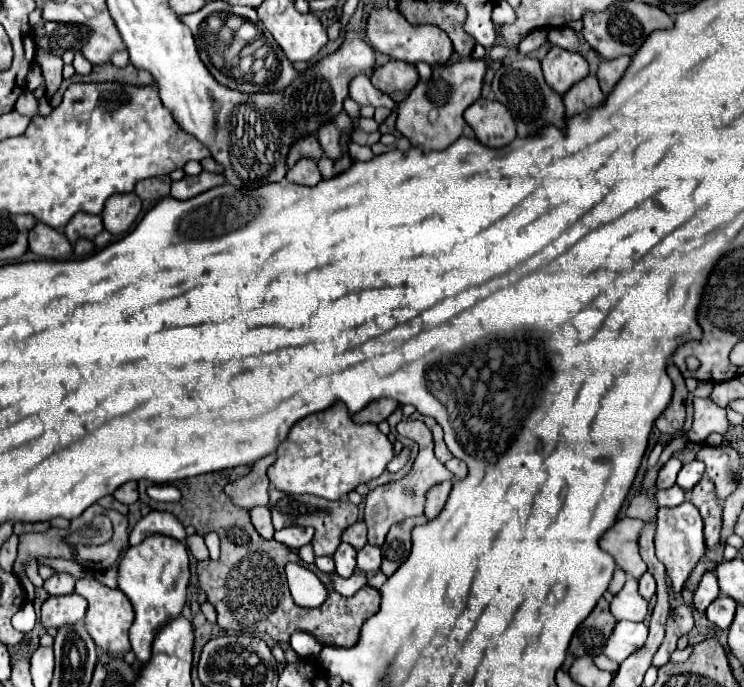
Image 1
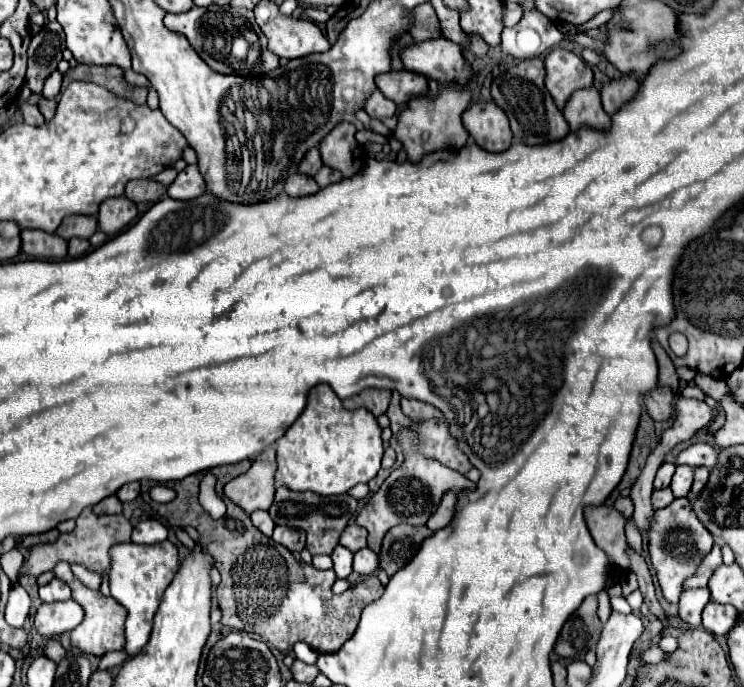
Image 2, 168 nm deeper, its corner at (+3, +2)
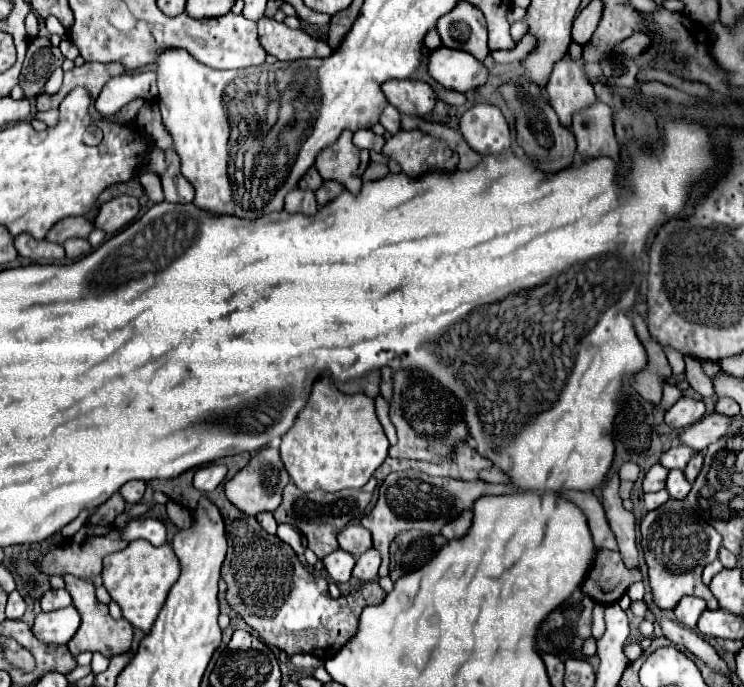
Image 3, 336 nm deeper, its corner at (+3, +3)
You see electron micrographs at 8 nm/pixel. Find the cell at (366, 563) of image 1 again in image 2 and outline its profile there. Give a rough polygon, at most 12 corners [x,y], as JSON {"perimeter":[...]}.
{"perimeter":[[365,547],[355,553],[353,571],[371,575],[379,569],[377,555]]}

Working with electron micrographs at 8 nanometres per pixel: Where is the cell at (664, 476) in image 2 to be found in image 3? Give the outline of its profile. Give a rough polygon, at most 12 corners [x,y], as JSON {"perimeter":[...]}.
{"perimeter":[[655,464],[643,480],[643,492],[665,488],[667,474]]}

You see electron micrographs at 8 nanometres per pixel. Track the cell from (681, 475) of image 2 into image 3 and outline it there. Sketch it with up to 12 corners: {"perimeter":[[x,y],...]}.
{"perimeter":[[671,470],[667,486],[671,498],[681,500],[691,484],[681,470]]}

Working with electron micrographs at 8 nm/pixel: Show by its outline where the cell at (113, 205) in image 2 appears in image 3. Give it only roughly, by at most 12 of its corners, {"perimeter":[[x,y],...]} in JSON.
{"perimeter":[[117,196],[105,202],[95,226],[107,234],[125,228],[139,212],[139,200]]}

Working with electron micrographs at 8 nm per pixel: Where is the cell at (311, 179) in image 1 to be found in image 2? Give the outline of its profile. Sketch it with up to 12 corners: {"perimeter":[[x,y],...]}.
{"perimeter":[[295,173],[285,181],[291,197],[319,191],[315,179]]}

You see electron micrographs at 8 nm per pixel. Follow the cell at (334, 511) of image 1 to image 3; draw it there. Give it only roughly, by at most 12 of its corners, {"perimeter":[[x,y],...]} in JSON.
{"perimeter":[[295,484],[273,512],[295,526],[319,560],[365,512],[365,490],[303,492]]}

